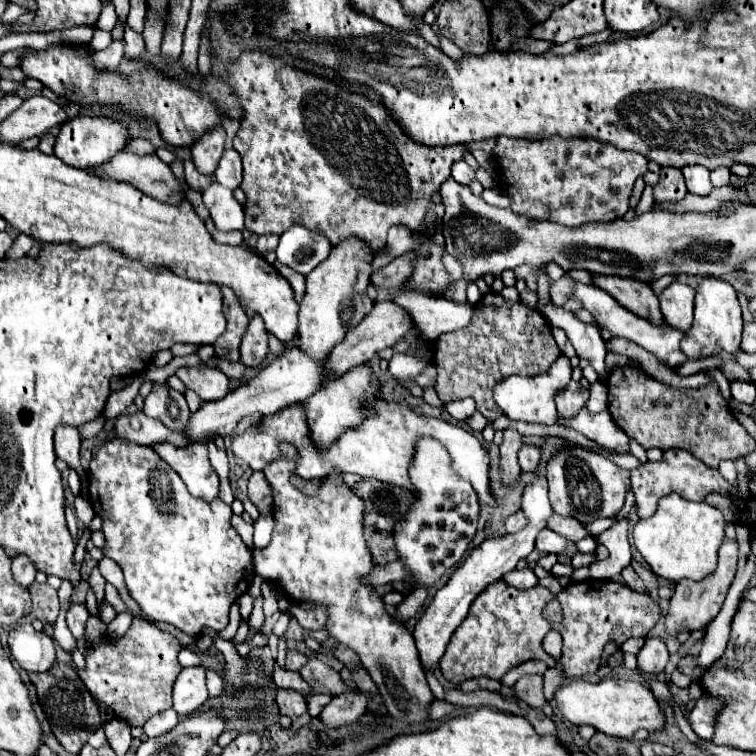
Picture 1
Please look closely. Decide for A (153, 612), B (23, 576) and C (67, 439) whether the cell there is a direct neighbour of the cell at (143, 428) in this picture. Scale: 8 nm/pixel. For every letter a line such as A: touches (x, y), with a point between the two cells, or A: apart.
A: touches (132, 441)
B: apart
C: apart

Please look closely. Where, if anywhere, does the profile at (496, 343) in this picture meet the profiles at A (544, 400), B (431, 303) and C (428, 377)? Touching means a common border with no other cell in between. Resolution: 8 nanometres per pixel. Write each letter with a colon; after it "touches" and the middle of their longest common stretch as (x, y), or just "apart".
A: touches (520, 375)
B: touches (460, 328)
C: touches (437, 372)

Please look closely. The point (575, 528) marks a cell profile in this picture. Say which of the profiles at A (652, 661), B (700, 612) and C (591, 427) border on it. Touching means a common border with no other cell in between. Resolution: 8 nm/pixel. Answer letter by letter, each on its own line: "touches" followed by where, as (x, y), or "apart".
A: apart
B: apart
C: apart

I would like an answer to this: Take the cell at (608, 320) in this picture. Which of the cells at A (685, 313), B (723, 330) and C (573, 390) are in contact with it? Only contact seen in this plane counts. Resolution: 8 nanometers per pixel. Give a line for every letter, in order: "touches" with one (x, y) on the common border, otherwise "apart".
A: touches (676, 327)
B: touches (681, 349)
C: apart

